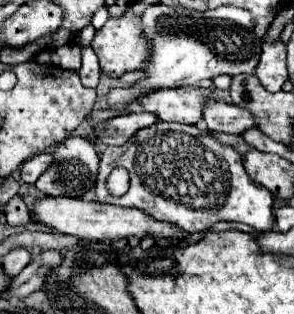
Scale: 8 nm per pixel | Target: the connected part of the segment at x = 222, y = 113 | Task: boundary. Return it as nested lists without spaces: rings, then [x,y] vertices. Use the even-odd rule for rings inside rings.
[[[212,99],[208,101],[208,105],[204,105],[204,121],[210,131],[234,135],[242,135],[246,129],[254,127],[254,117],[246,109],[218,99]]]

